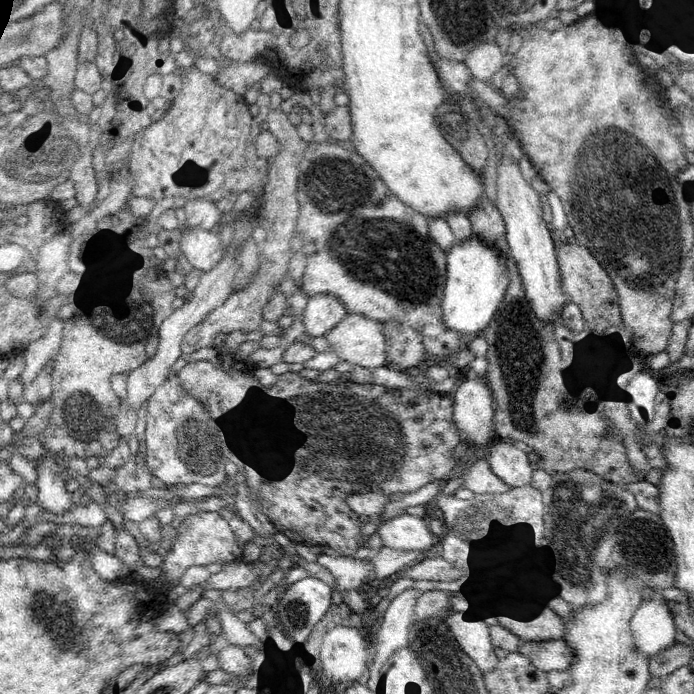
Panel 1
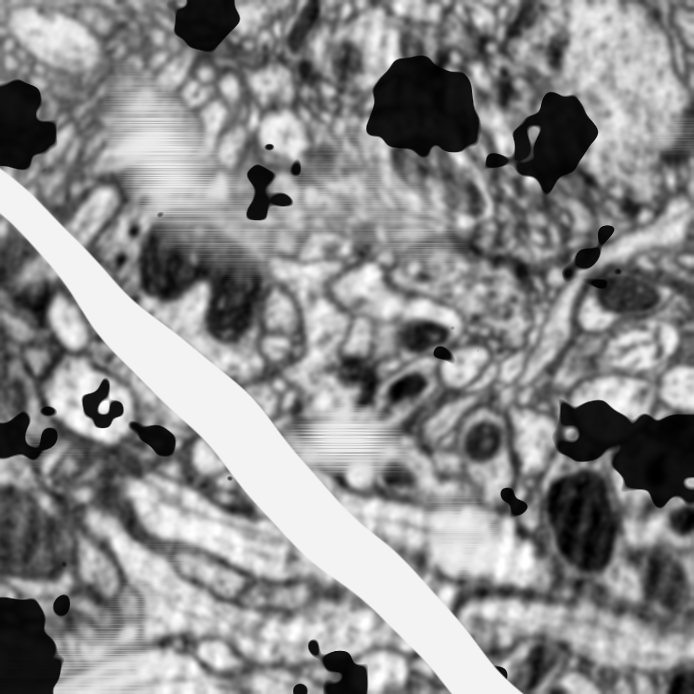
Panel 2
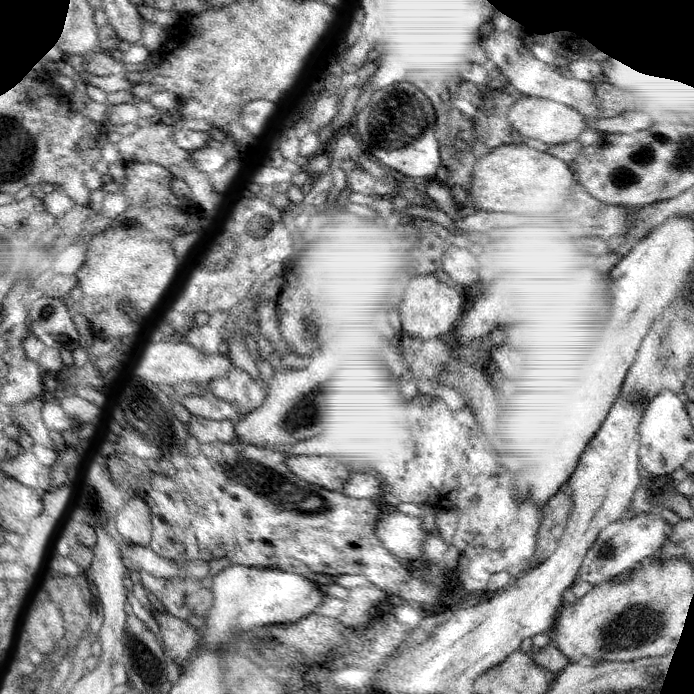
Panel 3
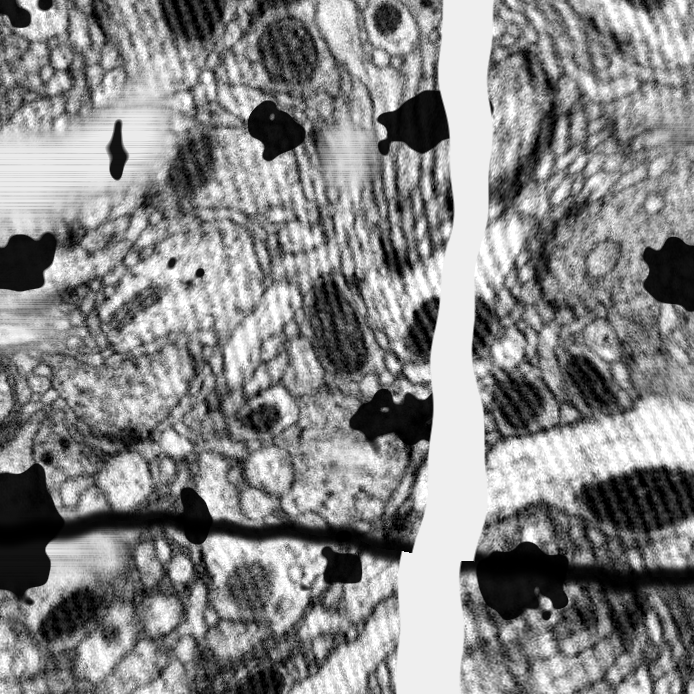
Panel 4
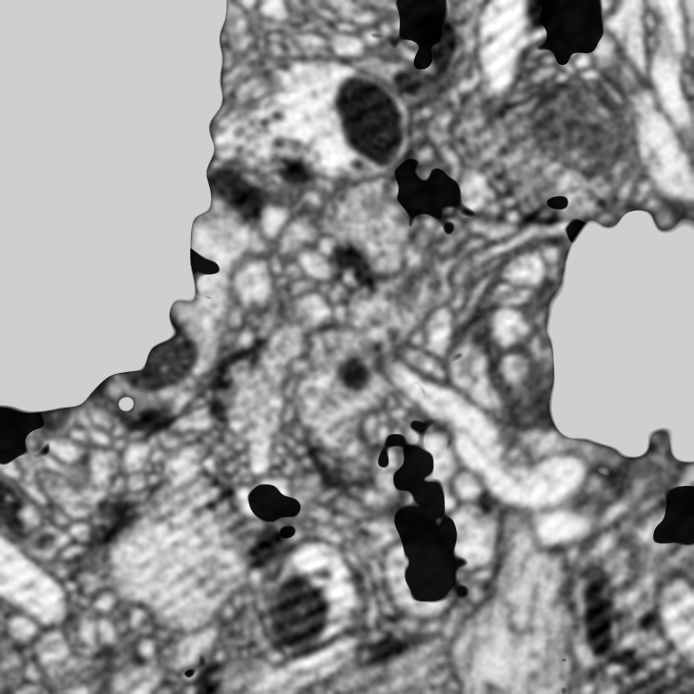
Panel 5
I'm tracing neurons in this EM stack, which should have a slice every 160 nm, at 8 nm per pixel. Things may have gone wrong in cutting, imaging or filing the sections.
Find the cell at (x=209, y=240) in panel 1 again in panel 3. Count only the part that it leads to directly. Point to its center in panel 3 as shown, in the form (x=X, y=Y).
(x=156, y=363)

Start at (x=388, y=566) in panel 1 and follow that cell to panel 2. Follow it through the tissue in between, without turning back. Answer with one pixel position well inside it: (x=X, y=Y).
(x=446, y=418)

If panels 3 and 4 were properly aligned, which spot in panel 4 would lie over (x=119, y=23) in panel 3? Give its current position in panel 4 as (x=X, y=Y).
(x=16, y=48)

